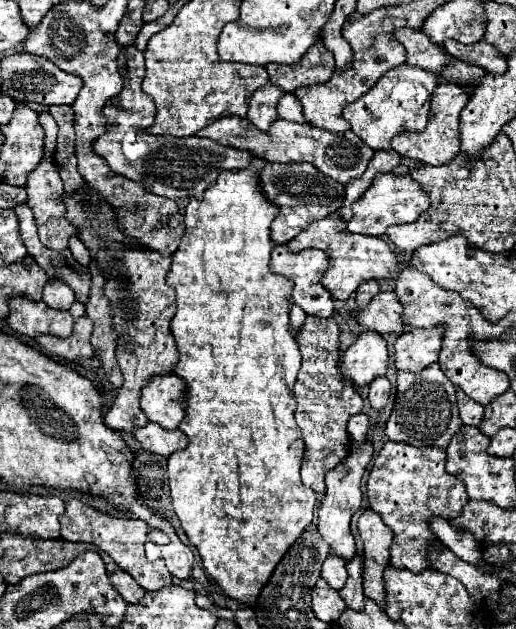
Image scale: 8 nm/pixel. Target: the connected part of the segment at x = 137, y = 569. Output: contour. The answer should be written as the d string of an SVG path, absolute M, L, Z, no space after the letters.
M71 499L67 501L65 513L59 517L61 523L61 539L73 541L73 543L95 543L101 551L105 551L123 571L131 573L131 577L145 589L145 591L157 591L163 589L165 585L171 585L173 575L167 569L165 561L158 559L147 561L143 545L151 541L151 538L169 538L162 531L154 529L152 531L147 527L145 521L139 519L123 519L123 517L109 517L101 511L95 511L93 507Z

